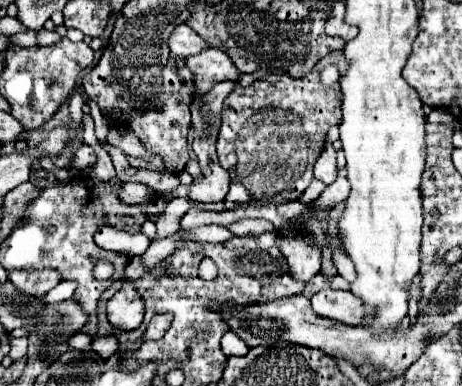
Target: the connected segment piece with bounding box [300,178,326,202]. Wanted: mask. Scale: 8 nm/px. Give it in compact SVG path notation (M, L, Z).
M314 178L314 180L312 180L312 184L308 186L308 190L300 196L300 202L312 202L312 200L316 200L316 198L324 192L324 188L326 188L326 184Z

